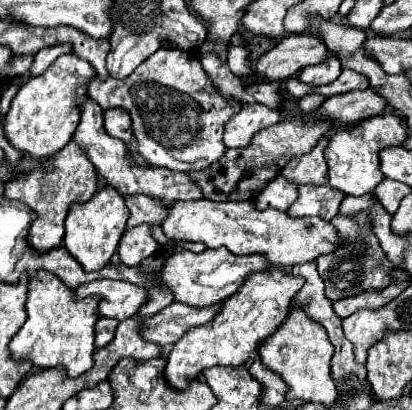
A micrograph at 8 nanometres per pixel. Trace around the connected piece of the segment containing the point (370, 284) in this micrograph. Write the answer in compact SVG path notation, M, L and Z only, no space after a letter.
M336 215L332 219L332 225L340 231L342 245L330 253L330 255L320 255L318 259L318 273L326 285L326 297L330 301L340 301L352 295L360 295L364 291L382 291L388 287L390 281L390 271L392 263L388 263L384 251L380 251L380 243L370 231L368 217L358 215L358 217L342 217Z

